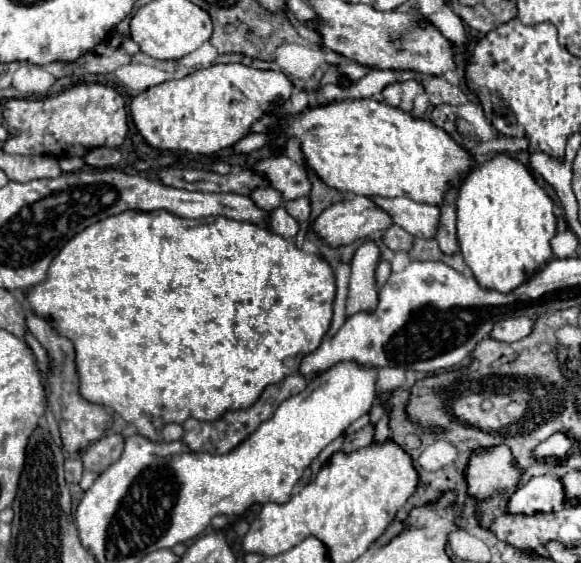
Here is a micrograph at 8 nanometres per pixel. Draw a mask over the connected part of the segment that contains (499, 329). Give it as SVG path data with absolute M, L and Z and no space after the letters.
M514 317L514 319L508 319L508 321L498 321L492 327L490 337L496 339L496 341L512 343L512 341L526 337L532 331L532 323L534 321L530 317Z

